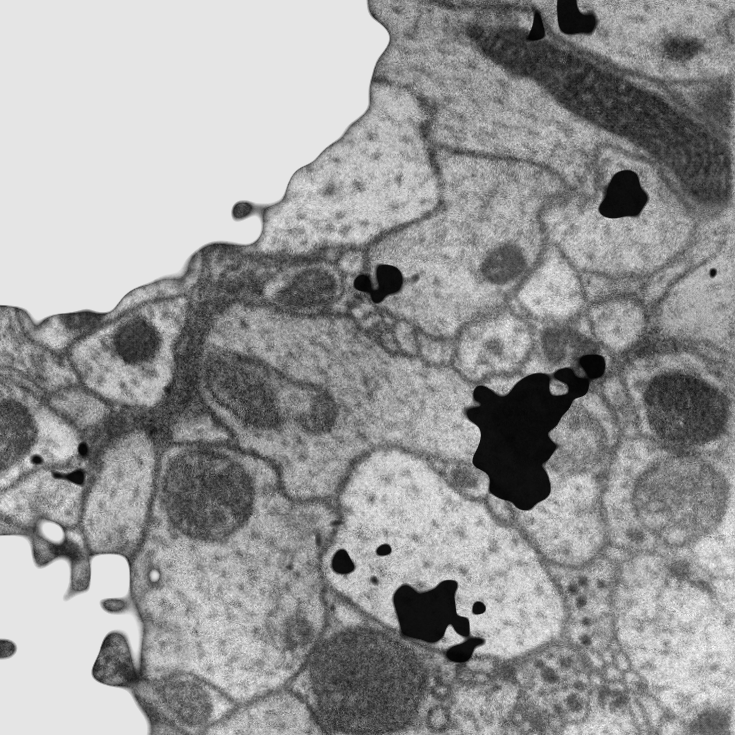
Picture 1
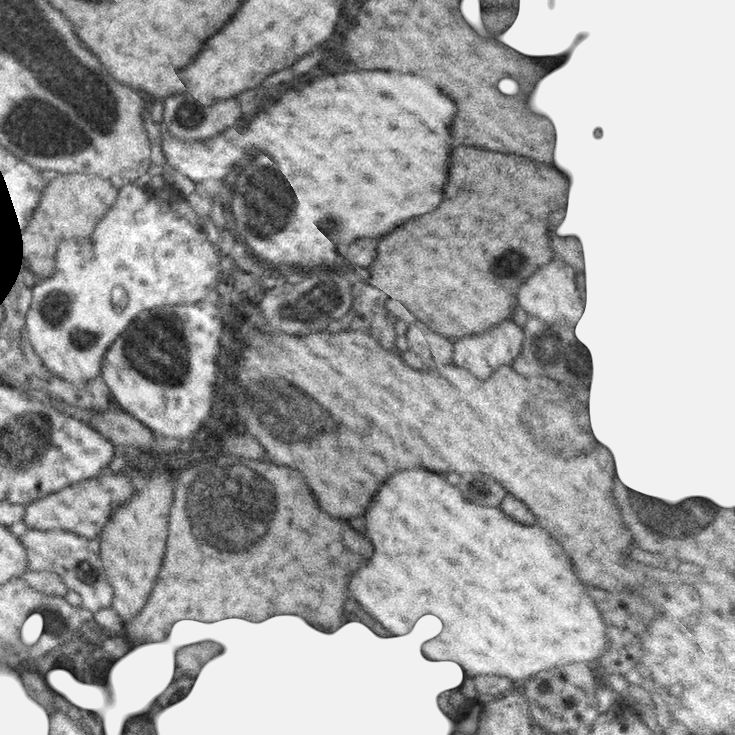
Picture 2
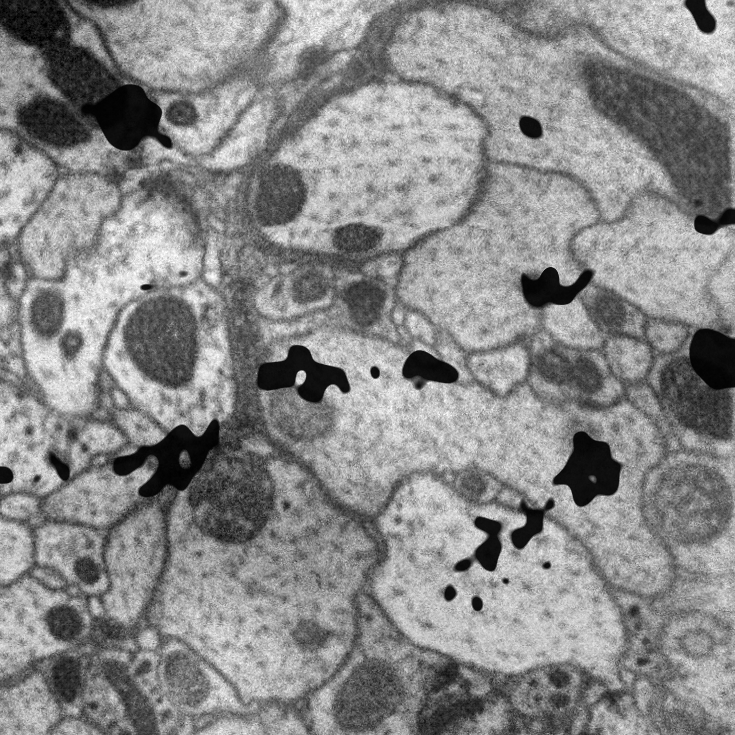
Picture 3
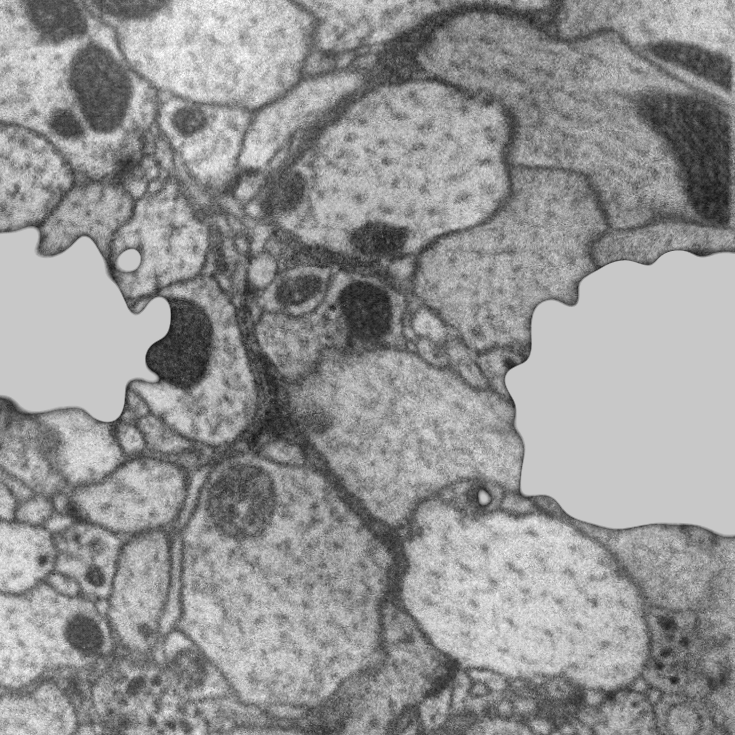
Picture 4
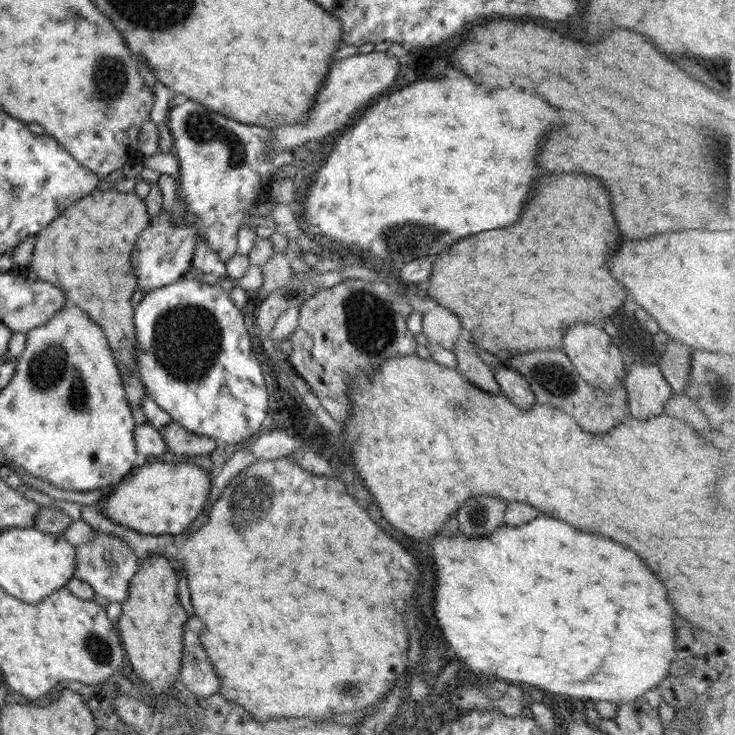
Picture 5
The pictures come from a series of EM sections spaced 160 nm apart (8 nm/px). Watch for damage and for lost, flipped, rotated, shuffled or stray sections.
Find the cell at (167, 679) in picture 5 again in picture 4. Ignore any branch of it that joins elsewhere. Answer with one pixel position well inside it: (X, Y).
(142, 581)

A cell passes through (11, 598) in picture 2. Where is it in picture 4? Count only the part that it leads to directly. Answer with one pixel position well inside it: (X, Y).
(12, 638)

